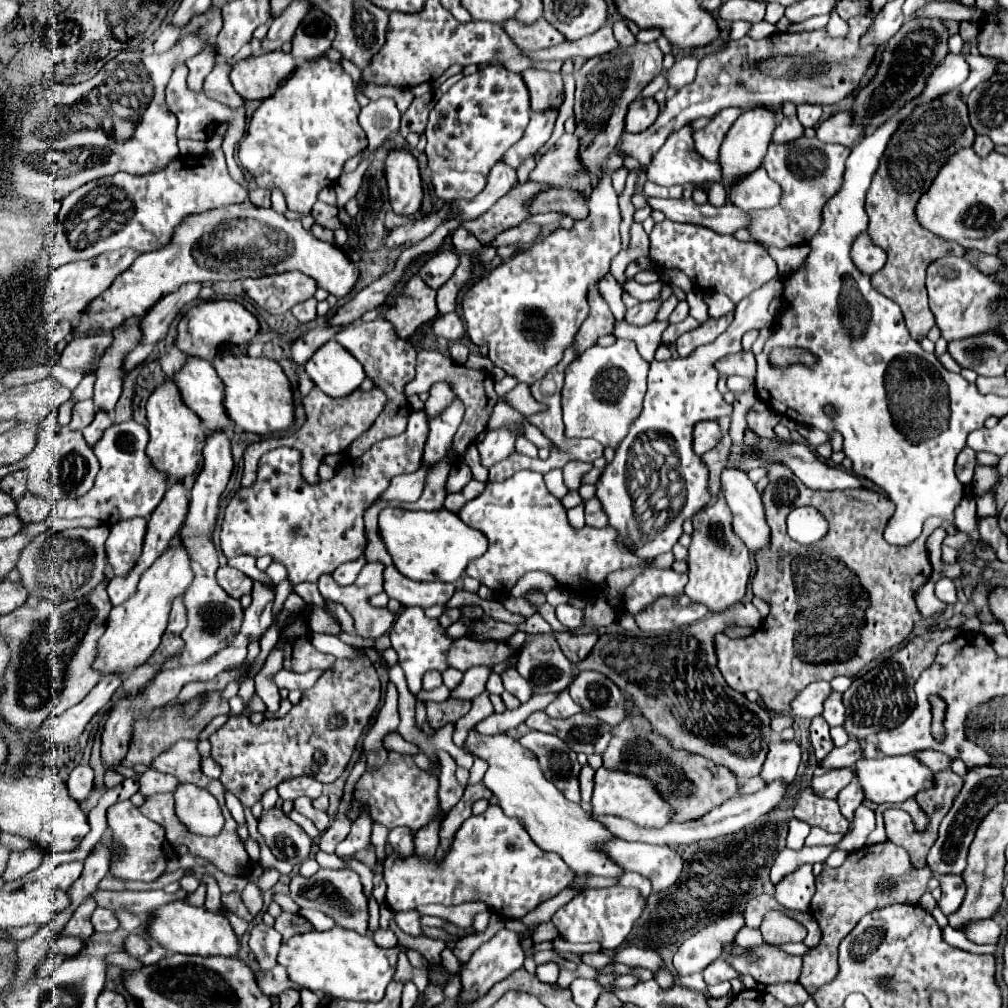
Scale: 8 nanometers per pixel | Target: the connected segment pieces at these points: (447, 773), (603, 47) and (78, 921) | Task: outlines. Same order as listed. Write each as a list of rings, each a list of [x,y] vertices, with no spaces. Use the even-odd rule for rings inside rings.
[[[439,751],[437,757],[441,759],[441,775],[439,775],[439,801],[441,801],[441,809],[443,813],[447,813],[463,795],[465,787],[461,783],[457,783],[455,779],[455,767],[457,763],[451,757],[443,757],[445,753]]]
[[[605,25],[593,35],[587,35],[579,41],[563,41],[559,43],[559,47],[549,47],[547,51],[533,51],[533,53],[523,53],[523,55],[535,61],[555,61],[555,59],[565,61],[571,55],[581,55],[589,59],[595,55],[605,55],[607,51],[615,51],[615,47],[619,47],[619,43],[613,37],[611,25]]]
[[[85,899],[75,913],[71,915],[69,923],[63,929],[63,935],[79,935],[79,937],[91,937],[95,933],[95,929],[91,927],[91,913],[97,909],[95,899]]]

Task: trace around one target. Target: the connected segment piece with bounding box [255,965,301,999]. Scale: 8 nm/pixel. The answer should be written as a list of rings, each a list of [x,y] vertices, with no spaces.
[[[275,965],[271,971],[267,973],[261,973],[257,971],[257,983],[261,987],[261,991],[269,997],[273,995],[275,999],[279,999],[279,995],[287,989],[295,989],[295,991],[301,991],[301,987],[297,983],[291,983],[291,979],[287,977],[287,971],[283,971],[281,965]]]

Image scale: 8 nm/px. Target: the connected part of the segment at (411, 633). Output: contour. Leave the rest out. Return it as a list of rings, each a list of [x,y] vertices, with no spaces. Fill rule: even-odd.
[[[409,607],[403,609],[401,615],[397,615],[389,633],[391,633],[391,647],[399,655],[399,665],[405,671],[407,687],[413,695],[417,695],[421,691],[421,677],[427,671],[437,669],[443,673],[447,669],[447,647],[451,647],[451,643],[455,639],[445,633],[445,629],[439,625],[439,621],[435,621],[435,619],[429,621],[421,609],[409,609]]]

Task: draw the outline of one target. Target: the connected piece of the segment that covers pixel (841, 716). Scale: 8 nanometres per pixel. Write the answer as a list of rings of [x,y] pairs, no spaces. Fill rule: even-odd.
[[[833,691],[833,697],[829,697],[825,701],[825,711],[821,715],[829,723],[829,727],[843,725],[843,721],[845,721],[845,707],[841,703],[841,693]]]

